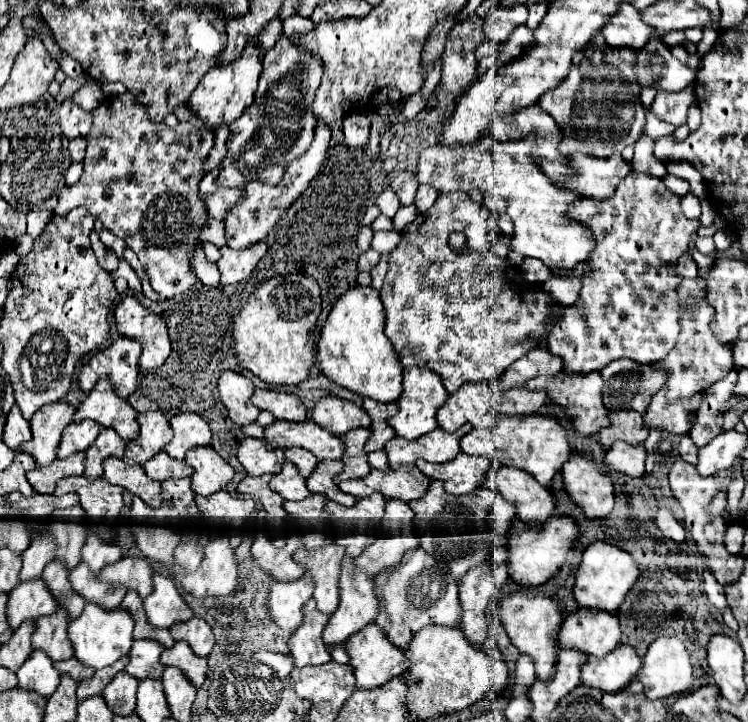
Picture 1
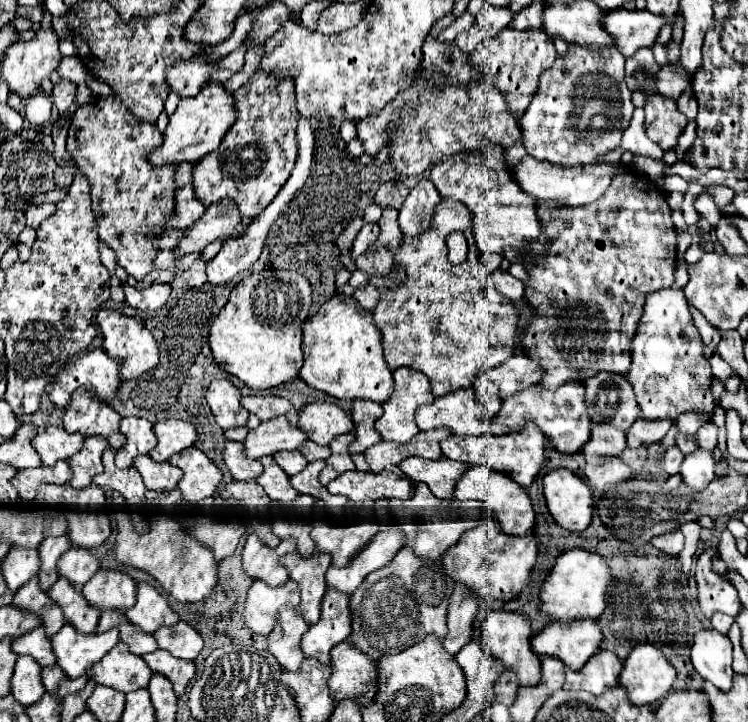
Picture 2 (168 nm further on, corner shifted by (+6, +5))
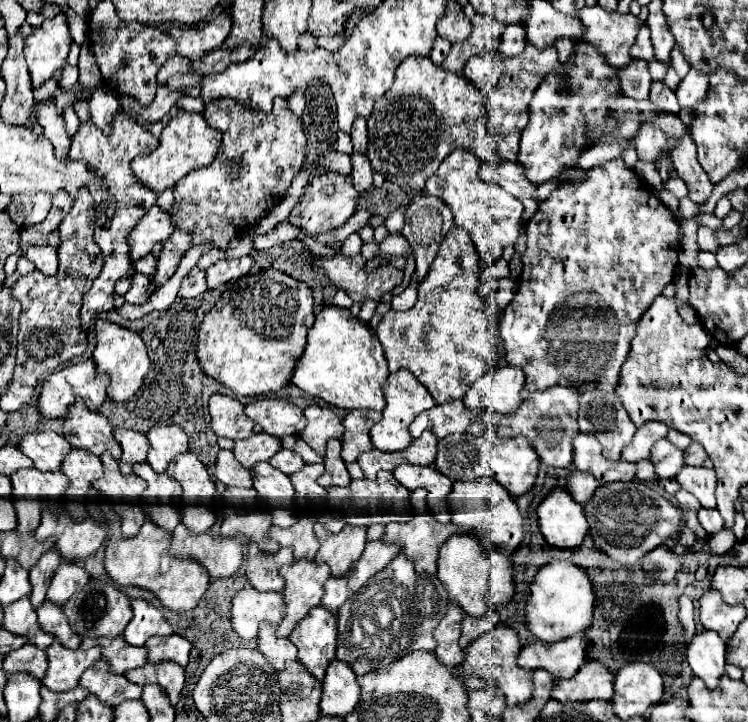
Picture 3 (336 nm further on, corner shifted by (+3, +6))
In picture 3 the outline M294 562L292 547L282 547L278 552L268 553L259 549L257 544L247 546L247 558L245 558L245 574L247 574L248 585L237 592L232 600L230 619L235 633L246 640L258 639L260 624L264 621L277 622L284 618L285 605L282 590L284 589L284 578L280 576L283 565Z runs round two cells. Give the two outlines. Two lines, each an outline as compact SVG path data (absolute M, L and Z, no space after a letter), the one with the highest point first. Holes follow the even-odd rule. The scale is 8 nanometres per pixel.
M257 544L247 546L247 558L245 558L245 574L248 583L256 591L282 591L284 578L280 576L283 565L294 562L292 547L282 547L278 552L268 553L259 549Z
M246 585L232 600L230 619L235 633L246 640L258 639L260 624L277 622L284 618L285 605L282 591L256 591Z

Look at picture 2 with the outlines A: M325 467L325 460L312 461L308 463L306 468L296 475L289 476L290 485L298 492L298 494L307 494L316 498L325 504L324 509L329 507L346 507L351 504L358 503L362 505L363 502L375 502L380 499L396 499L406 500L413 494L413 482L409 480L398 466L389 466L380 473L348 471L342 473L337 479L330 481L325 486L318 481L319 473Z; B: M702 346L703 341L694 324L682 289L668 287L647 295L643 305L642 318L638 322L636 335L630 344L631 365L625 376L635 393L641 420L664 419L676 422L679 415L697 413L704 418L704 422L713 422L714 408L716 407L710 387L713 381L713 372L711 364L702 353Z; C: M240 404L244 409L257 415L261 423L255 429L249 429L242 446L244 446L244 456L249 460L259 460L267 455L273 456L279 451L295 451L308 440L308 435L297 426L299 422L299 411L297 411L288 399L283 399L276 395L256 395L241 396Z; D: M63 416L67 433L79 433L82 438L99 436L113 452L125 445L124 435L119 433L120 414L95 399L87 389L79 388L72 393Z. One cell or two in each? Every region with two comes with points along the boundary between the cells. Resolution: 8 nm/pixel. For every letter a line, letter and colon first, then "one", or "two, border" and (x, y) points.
A: two, border (325, 486), (331, 493), (343, 495), (350, 504)
B: one
C: two, border (261, 422), (281, 415), (290, 424), (296, 426)
D: one

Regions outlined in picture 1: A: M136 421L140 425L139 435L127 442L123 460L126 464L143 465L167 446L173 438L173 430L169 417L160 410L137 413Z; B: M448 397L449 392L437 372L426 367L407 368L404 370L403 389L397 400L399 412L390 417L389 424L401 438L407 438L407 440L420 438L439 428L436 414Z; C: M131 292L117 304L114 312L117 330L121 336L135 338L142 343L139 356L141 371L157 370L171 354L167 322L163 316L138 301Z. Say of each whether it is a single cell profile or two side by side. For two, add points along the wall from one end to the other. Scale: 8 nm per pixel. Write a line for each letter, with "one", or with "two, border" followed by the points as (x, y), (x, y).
A: one
B: one
C: one

